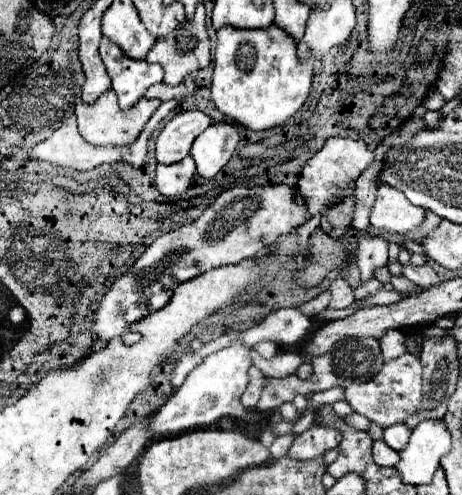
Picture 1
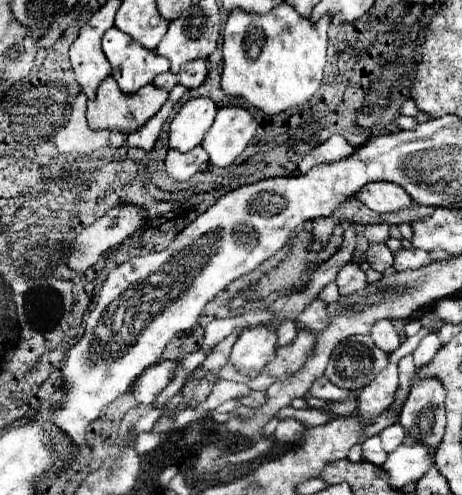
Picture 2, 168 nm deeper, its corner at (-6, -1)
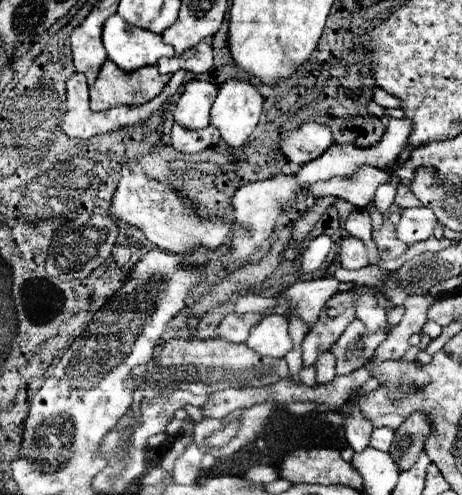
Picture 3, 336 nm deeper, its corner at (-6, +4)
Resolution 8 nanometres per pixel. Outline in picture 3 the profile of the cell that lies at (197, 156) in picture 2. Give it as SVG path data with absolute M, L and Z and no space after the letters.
M174 122L172 126L172 148L182 154L196 154L214 146L214 128L206 126L202 130L186 130Z

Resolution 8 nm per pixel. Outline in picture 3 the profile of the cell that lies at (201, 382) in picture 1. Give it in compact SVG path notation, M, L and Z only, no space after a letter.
M280 314L264 316L254 328L250 328L250 336L244 342L260 356L284 358L292 348L292 340L288 336L288 320Z

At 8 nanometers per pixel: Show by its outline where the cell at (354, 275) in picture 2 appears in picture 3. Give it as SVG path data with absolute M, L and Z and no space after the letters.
M354 236L342 238L340 248L342 248L342 252L340 252L340 264L342 264L342 268L346 268L346 270L358 270L358 268L364 268L368 264L366 248L364 248L364 244L358 238L354 238Z

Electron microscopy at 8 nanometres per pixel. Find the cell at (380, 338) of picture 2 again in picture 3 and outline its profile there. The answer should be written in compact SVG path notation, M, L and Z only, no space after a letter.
M362 292L362 296L356 302L356 318L362 320L370 332L378 332L382 328L390 330L390 324L386 320L386 310L378 306L378 300L366 292Z

